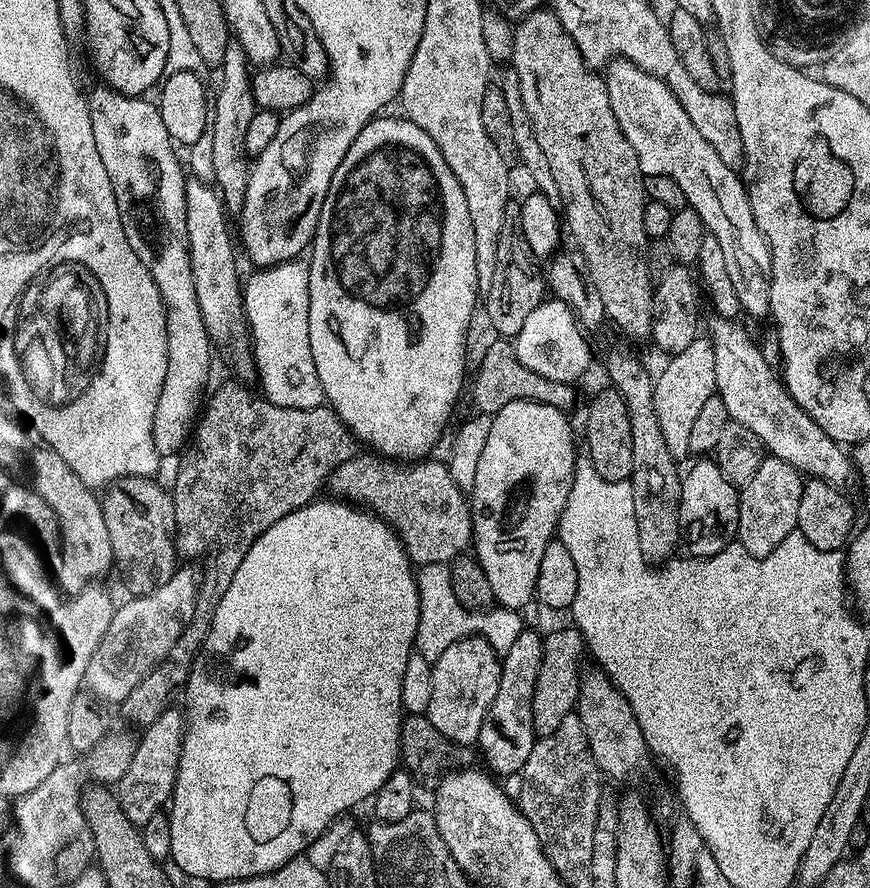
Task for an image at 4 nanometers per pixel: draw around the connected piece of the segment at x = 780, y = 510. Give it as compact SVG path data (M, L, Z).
M771 454L765 455L754 478L739 489L740 509L736 540L752 556L770 554L790 533L797 531L798 502L802 502L805 477L790 462Z

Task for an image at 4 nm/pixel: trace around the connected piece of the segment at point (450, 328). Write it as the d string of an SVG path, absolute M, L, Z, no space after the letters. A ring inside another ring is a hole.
M389 114L374 118L354 138L354 146L346 150L346 158L342 158L342 166L334 170L334 178L330 182L330 190L326 194L326 202L322 206L322 214L318 218L316 232L312 236L310 253L312 260L307 261L309 268L309 316L324 316L320 308L324 304L332 304L332 308L340 308L336 318L340 320L340 336L344 336L344 356L340 356L340 376L334 386L324 389L325 401L338 414L340 421L348 427L348 431L356 437L361 445L369 444L373 453L387 456L397 462L416 462L427 457L428 452L440 440L452 411L456 408L456 399L460 391L465 391L464 368L466 369L466 349L469 345L469 333L473 327L472 315L476 312L476 292L480 288L478 282L478 262L474 250L474 226L470 226L470 210L466 206L466 194L462 194L462 186L458 186L458 178L446 166L446 158L434 146L430 134L414 122L406 118L395 120Z

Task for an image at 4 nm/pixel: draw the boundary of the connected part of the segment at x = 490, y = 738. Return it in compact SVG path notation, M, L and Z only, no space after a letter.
M522 630L516 635L514 642L506 645L508 653L503 653L498 694L494 694L494 702L490 702L478 741L478 749L480 748L485 762L488 763L487 771L497 777L512 776L515 772L516 775L523 773L526 758L530 758L530 750L534 750L536 745L538 737L534 730L532 703L538 670L542 670L543 649L541 633Z

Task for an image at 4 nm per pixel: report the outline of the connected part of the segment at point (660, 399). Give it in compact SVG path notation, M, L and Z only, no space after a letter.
M698 338L686 346L686 350L675 353L672 360L660 376L655 377L654 414L658 414L658 426L662 426L662 438L666 438L666 446L670 446L673 456L683 458L692 444L692 431L696 428L696 419L704 412L704 403L713 399L716 390L714 374L714 350L711 339Z

